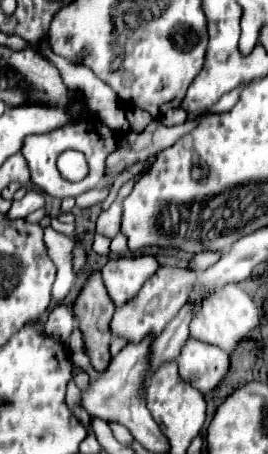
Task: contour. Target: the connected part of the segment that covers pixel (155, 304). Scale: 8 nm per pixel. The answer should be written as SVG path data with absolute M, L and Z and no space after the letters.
M160 266L158 272L142 286L138 296L134 296L130 302L126 302L122 308L116 310L112 324L110 324L112 332L118 336L126 336L128 342L140 342L148 334L158 336L164 330L166 322L170 322L170 318L178 314L178 310L182 308L182 302L186 302L188 292L194 286L194 282L196 282L196 272L188 268Z

